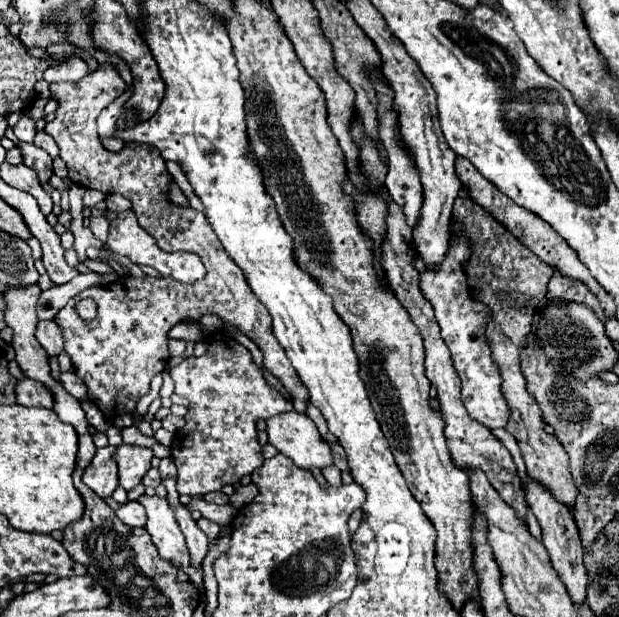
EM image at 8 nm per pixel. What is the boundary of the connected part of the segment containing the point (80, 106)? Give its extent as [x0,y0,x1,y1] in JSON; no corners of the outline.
[46,66,308,420]

